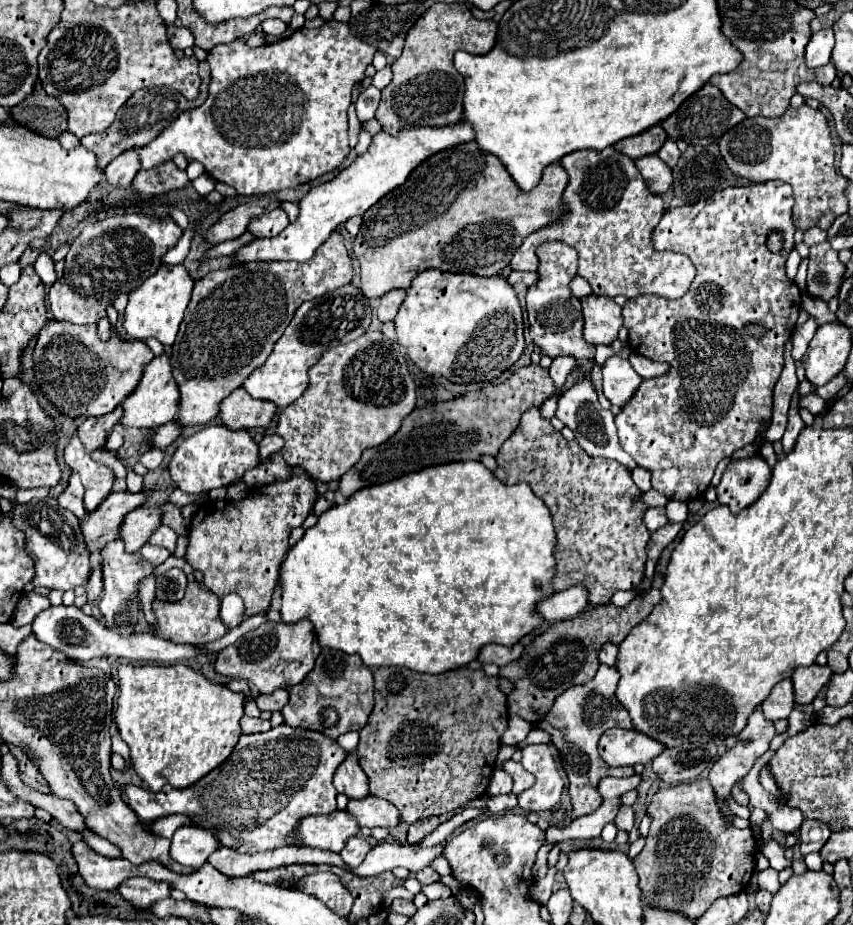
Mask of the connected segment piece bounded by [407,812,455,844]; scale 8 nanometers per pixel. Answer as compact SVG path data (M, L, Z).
M452 812L449 816L431 816L431 818L423 818L423 820L415 822L415 824L411 824L411 826L409 826L409 836L407 836L409 844L421 842L427 834L431 834L439 824L443 824L445 820L449 820L454 813L455 812Z

